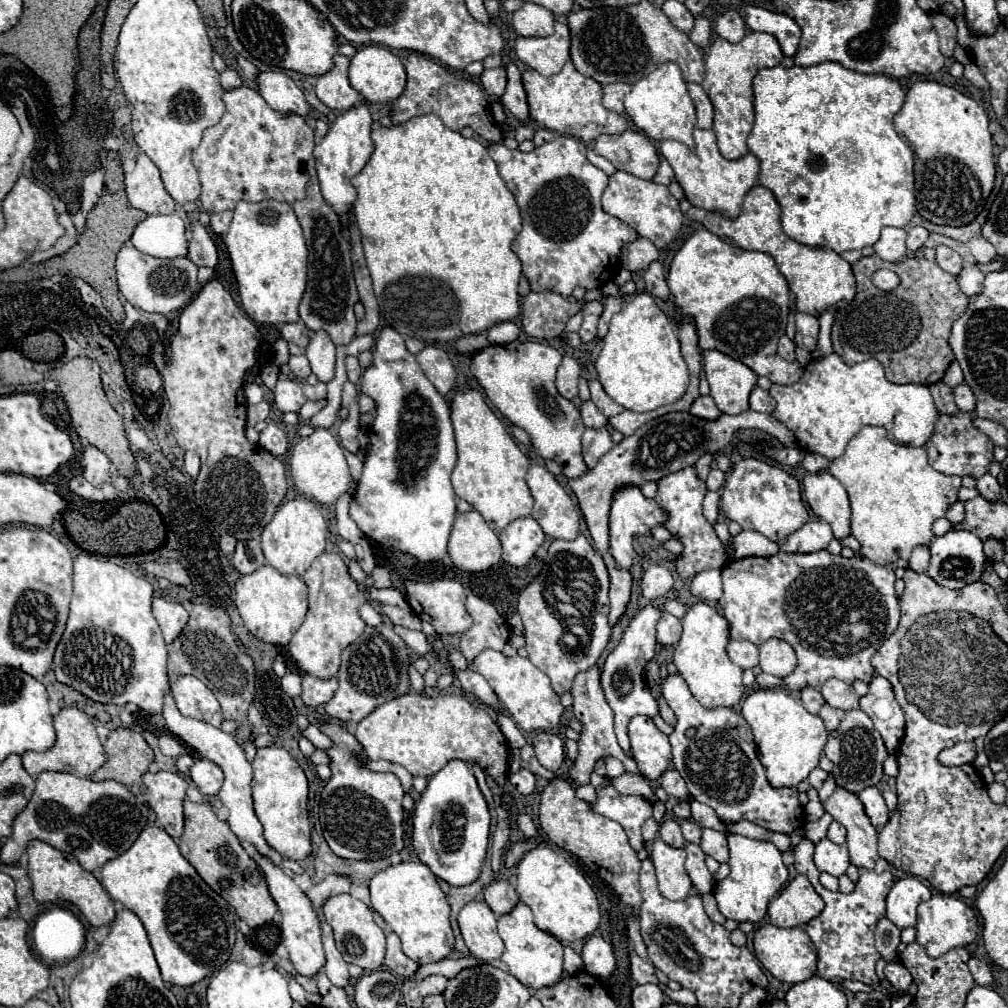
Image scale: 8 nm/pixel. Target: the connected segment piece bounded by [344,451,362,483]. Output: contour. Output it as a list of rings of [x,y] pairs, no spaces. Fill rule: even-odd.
[[[344,451],[344,453],[346,453],[346,459],[348,459],[348,465],[350,465],[350,471],[352,471],[352,479],[358,483],[360,475],[362,475],[362,461],[360,461],[358,455],[352,455],[348,451]]]

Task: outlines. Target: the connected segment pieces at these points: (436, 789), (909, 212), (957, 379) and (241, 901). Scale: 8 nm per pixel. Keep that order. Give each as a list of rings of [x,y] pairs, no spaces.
[[[448,761],[436,775],[428,779],[428,787],[420,795],[412,819],[414,851],[438,879],[454,887],[470,885],[478,879],[488,849],[490,813],[488,803],[478,789],[476,777],[464,761]]]
[[[818,63],[812,67],[764,67],[756,73],[754,77],[754,127],[752,133],[748,137],[748,149],[752,155],[756,155],[760,159],[760,175],[758,181],[760,185],[768,187],[780,209],[782,209],[782,229],[784,233],[808,247],[828,247],[836,253],[842,251],[850,251],[850,249],[864,249],[866,245],[874,245],[880,239],[880,229],[890,225],[890,227],[906,227],[914,215],[916,209],[916,197],[914,197],[914,153],[910,149],[910,145],[894,131],[892,127],[892,119],[894,115],[900,111],[904,103],[904,91],[900,87],[900,83],[892,77],[886,75],[866,75],[866,73],[856,73],[850,71],[846,67],[842,67],[840,63]]]
[[[952,361],[952,363],[950,363],[950,367],[948,367],[948,371],[946,371],[946,375],[944,375],[942,381],[944,381],[948,387],[958,387],[958,385],[964,383],[964,375],[962,375],[962,369],[960,369],[958,361]]]
[[[184,801],[184,835],[178,839],[182,855],[188,863],[198,871],[198,875],[220,893],[228,905],[234,907],[238,917],[248,923],[248,927],[260,927],[273,921],[278,912],[274,899],[268,893],[266,879],[258,865],[250,859],[250,855],[240,845],[238,837],[230,831],[230,827],[220,821],[208,803],[192,803]]]

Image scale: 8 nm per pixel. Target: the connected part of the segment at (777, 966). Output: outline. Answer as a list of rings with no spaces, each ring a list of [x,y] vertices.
[[[762,925],[754,935],[754,953],[758,961],[782,983],[794,985],[816,975],[816,949],[802,927],[782,929],[774,925]]]

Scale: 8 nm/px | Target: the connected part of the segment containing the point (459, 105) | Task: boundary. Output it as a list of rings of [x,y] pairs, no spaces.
[[[410,53],[404,67],[408,73],[408,83],[404,93],[396,101],[392,101],[390,117],[394,125],[402,125],[416,115],[432,113],[440,117],[442,123],[452,131],[460,131],[462,127],[472,127],[482,139],[492,143],[502,143],[500,125],[494,121],[488,97],[478,83],[470,79],[456,79],[456,75],[452,75],[448,69],[444,69],[442,65],[434,63],[434,59],[424,57],[420,53]]]

